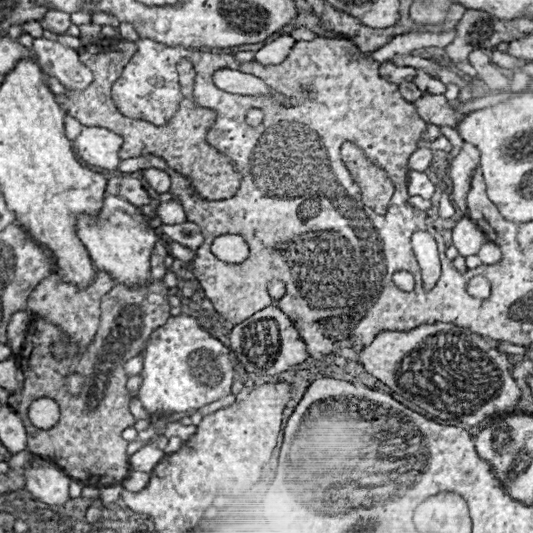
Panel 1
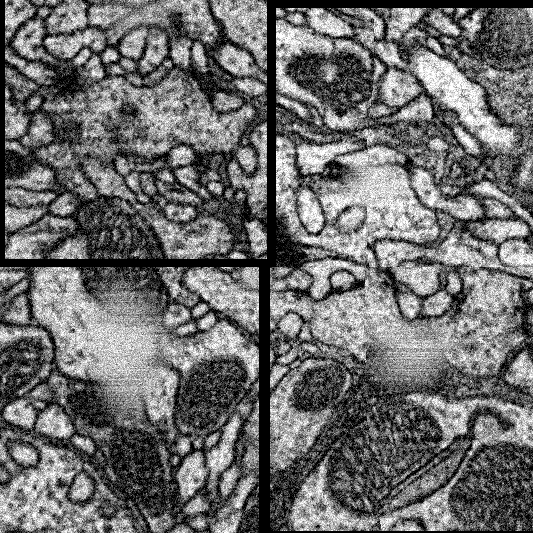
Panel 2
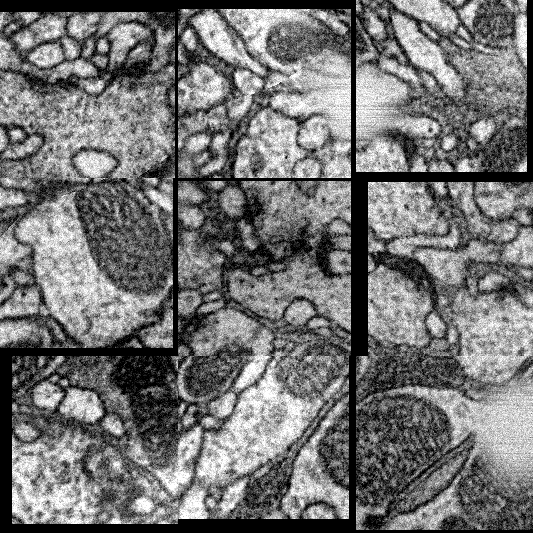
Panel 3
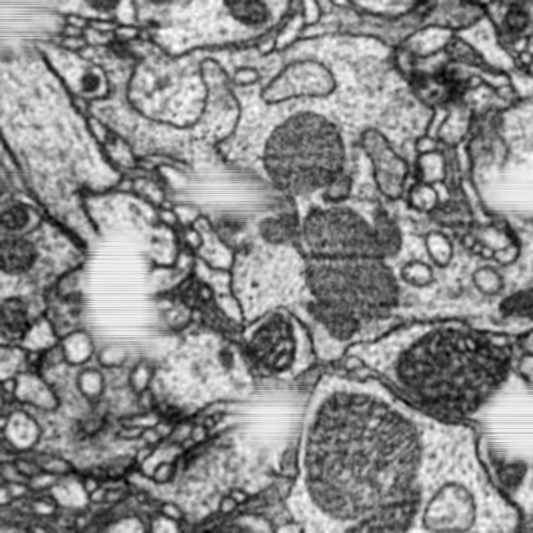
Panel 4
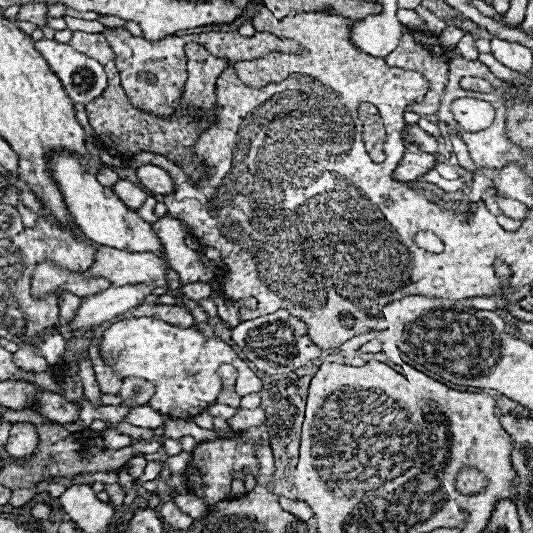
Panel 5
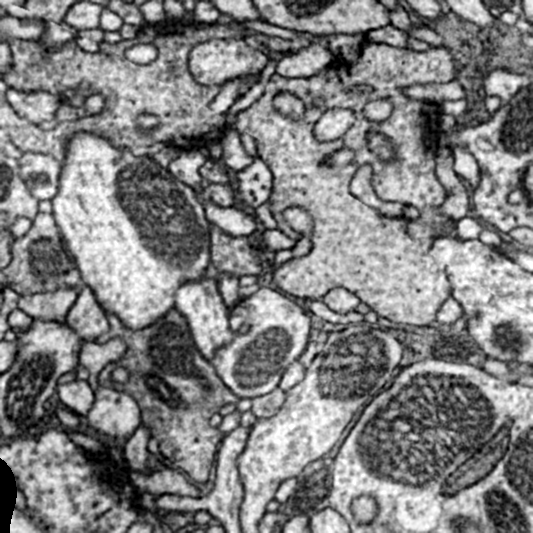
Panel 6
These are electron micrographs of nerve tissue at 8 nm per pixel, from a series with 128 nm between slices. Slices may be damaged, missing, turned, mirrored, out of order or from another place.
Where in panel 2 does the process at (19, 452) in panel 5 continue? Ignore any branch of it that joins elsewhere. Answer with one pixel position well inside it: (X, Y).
(19, 413)

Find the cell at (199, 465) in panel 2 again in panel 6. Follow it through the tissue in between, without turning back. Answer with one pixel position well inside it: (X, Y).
(224, 502)

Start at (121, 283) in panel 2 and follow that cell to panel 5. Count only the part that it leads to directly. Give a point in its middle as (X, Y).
(32, 111)

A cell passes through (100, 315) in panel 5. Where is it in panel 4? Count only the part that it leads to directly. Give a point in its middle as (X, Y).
(159, 280)

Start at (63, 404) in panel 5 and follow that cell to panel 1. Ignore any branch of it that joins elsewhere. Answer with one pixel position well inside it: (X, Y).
(0, 373)

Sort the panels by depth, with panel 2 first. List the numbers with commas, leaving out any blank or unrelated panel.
2, 3, 6, 1, 4, 5

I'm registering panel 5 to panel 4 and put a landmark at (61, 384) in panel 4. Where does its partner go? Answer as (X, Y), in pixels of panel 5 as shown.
(63, 387)

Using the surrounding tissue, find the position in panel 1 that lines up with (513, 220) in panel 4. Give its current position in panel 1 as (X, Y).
(501, 225)

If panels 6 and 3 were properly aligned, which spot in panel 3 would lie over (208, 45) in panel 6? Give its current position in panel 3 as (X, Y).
(185, 77)

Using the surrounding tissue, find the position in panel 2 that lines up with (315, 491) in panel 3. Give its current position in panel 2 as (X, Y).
(316, 516)

